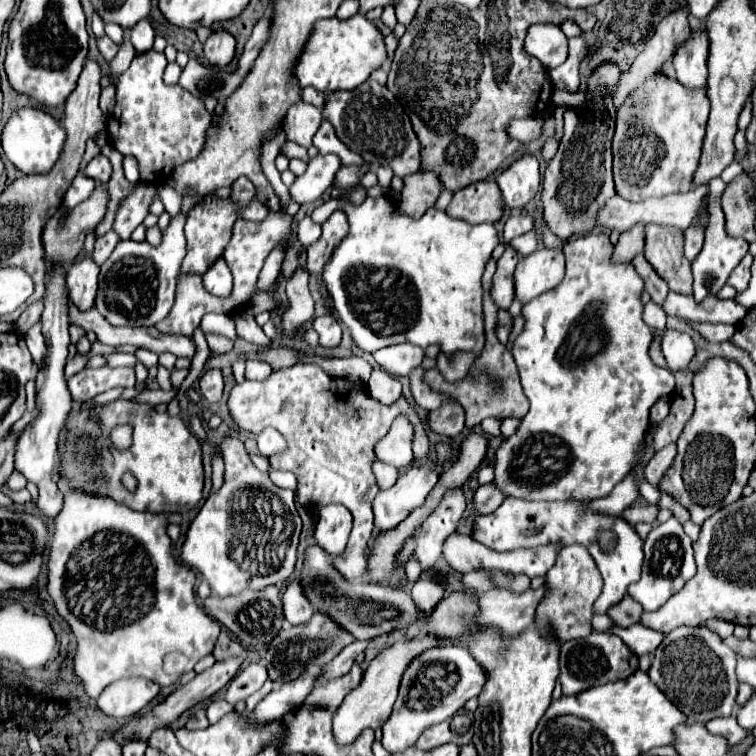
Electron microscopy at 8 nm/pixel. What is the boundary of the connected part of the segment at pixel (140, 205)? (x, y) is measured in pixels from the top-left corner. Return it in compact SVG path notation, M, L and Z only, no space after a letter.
M139 183L137 189L127 197L119 206L115 215L113 231L121 239L129 239L133 229L149 214L149 205L155 196L155 187Z

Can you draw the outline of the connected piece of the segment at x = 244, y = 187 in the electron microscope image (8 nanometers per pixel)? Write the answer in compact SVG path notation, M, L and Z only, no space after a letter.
M239 177L235 183L233 183L233 193L231 193L231 197L243 207L243 205L247 205L253 197L255 197L255 187L253 187L253 183L247 179L247 177Z

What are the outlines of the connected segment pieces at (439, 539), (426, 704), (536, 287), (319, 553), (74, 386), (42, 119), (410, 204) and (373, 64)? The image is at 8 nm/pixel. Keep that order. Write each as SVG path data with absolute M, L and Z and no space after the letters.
M453 489L445 493L439 507L425 519L417 535L417 541L415 541L417 547L413 553L423 573L433 571L435 563L441 557L441 547L445 537L449 537L457 529L457 523L463 517L463 513L465 513L463 489Z
M449 645L425 651L423 655L413 659L403 675L393 713L383 725L383 747L391 755L403 753L405 749L413 747L425 729L453 717L471 697L479 697L485 681L485 667L465 647Z
M533 251L523 257L515 269L515 299L523 305L537 295L553 289L565 275L565 259L561 251Z
M309 545L303 557L303 567L299 573L299 585L303 587L305 597L319 613L329 613L337 625L345 625L355 639L373 639L393 629L405 629L417 617L417 609L407 591L391 585L373 585L357 583L341 577L331 565L331 557L319 545Z
M133 367L83 369L77 375L73 375L67 381L67 385L69 385L69 393L71 393L73 401L85 401L85 399L95 397L113 387L131 389L135 385L135 371L133 371Z
M19 107L17 119L9 119L1 129L3 153L23 173L47 173L59 159L63 143L65 143L63 127L41 107Z
M417 171L403 179L405 187L401 191L401 201L397 201L401 213L409 217L421 217L429 207L435 205L443 185L439 177L431 171Z
M355 15L347 21L341 19L321 19L313 25L313 31L295 61L293 77L301 89L313 85L315 89L323 91L325 95L339 91L339 89L355 89L359 87L373 69L377 69L385 61L385 45L383 37L377 27L367 21L363 15Z

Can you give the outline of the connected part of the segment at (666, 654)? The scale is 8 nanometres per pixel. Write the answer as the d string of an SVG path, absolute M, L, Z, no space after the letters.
M681 627L663 639L653 651L649 679L685 713L689 721L707 723L715 717L731 715L737 699L737 675L735 653L723 643L723 639L707 627Z

